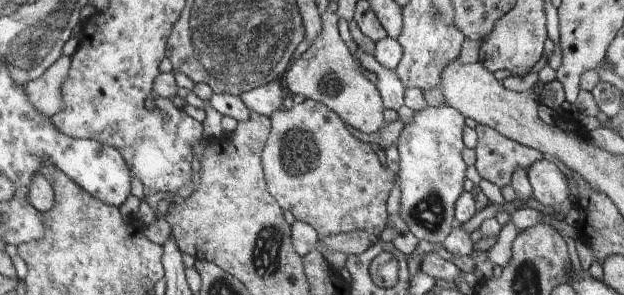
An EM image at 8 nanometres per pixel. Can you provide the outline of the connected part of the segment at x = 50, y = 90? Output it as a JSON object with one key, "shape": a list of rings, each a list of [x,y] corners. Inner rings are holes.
{"shape":[[[61,55],[40,78],[28,82],[23,87],[25,96],[33,104],[33,108],[47,118],[53,117],[63,109],[61,84],[67,78],[70,65],[71,57]]]}

